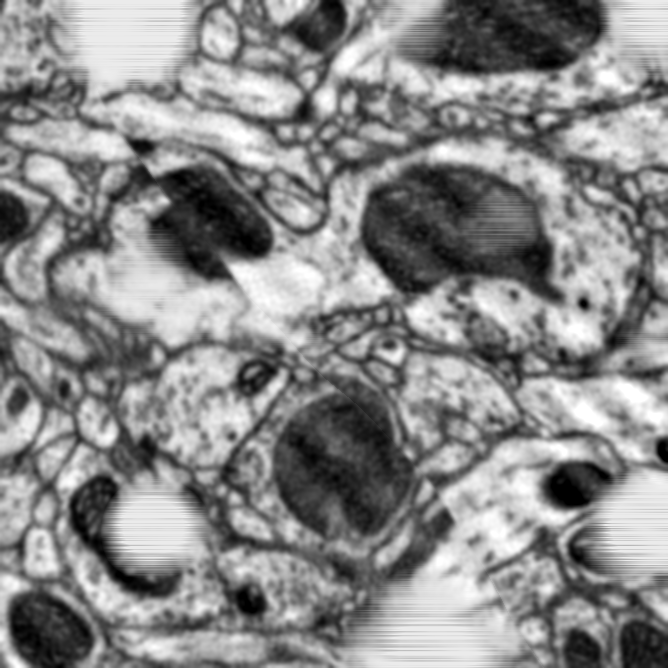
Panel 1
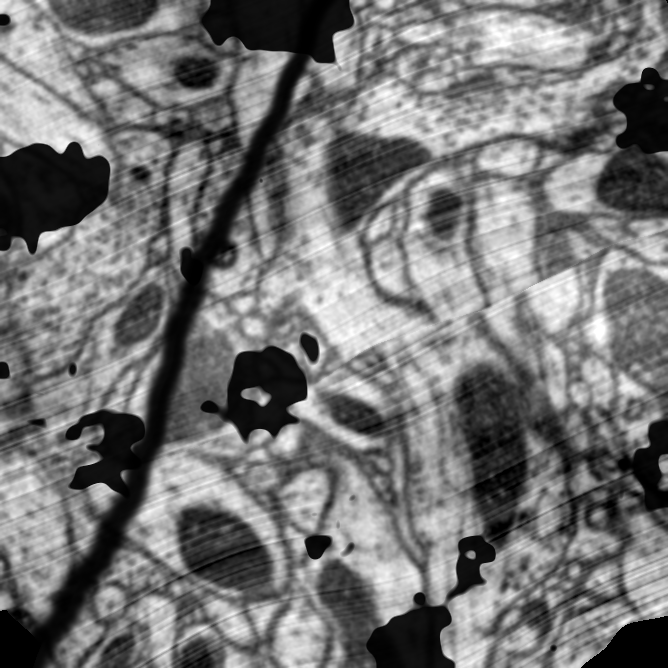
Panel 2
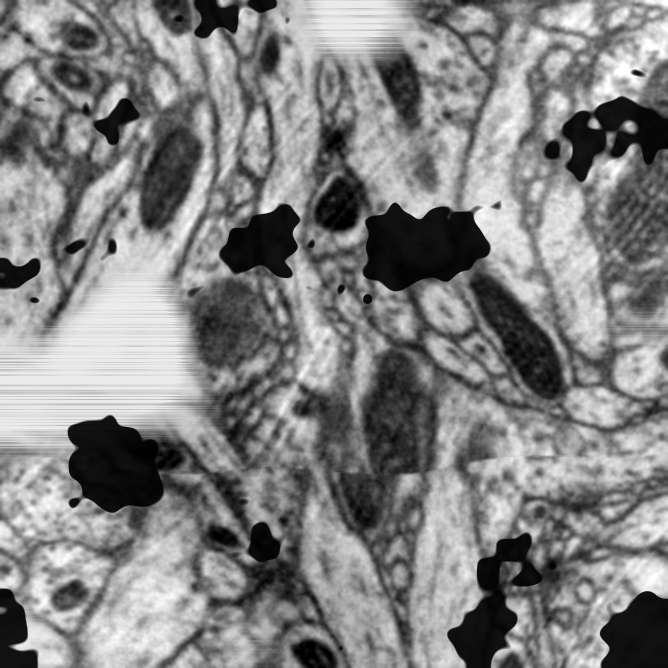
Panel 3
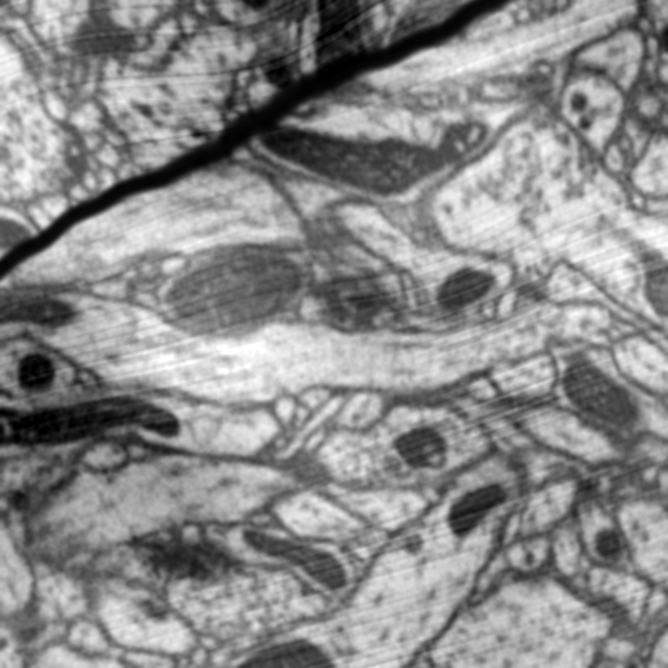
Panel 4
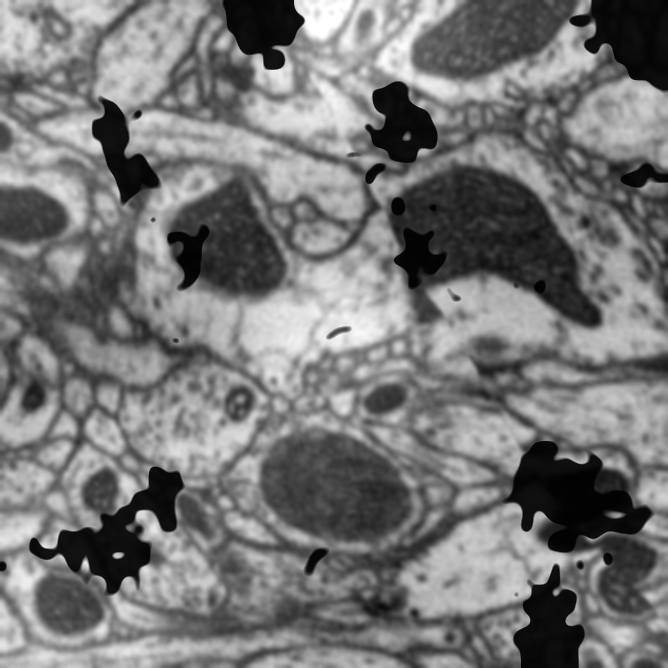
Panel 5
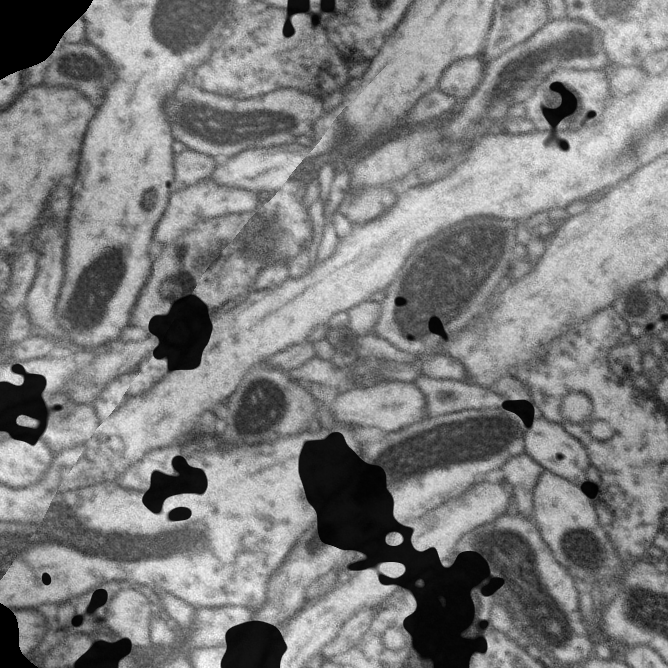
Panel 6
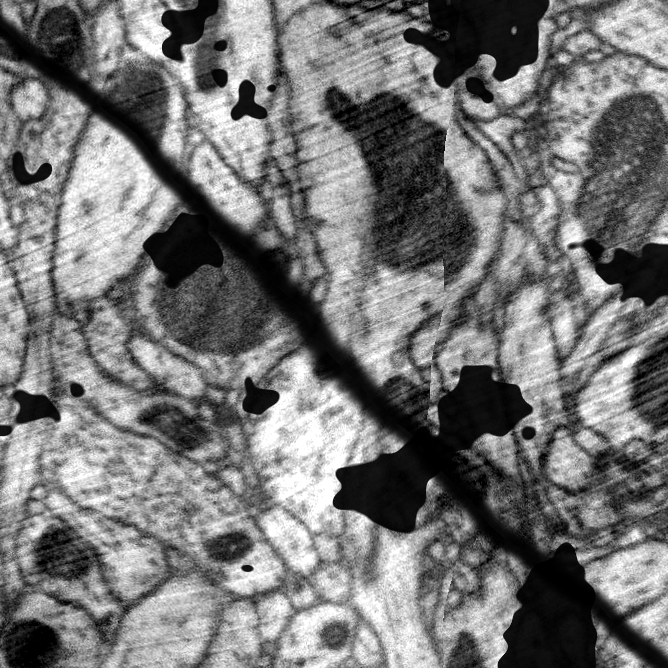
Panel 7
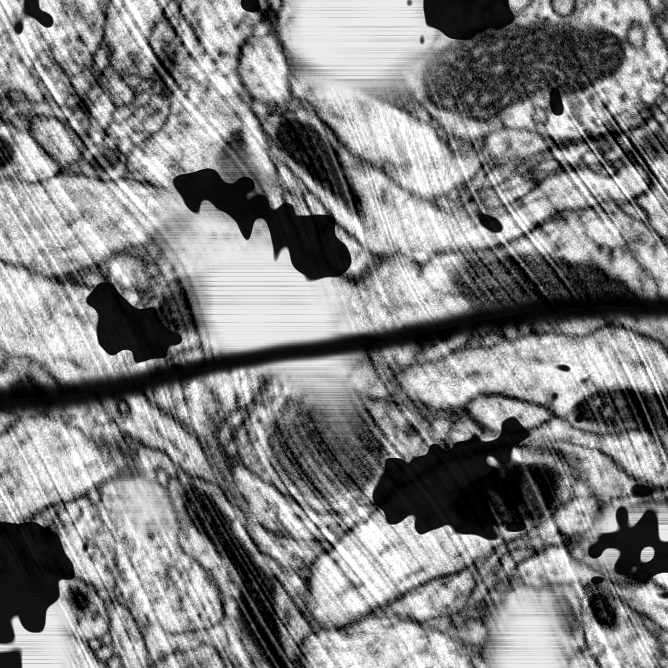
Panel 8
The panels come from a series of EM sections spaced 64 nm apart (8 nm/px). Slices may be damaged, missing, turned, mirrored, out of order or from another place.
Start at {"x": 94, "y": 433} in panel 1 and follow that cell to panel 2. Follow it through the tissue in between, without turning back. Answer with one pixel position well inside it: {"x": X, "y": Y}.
{"x": 188, "y": 175}

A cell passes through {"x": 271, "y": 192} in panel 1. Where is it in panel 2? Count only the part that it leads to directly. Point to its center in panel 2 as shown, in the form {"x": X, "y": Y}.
{"x": 387, "y": 263}

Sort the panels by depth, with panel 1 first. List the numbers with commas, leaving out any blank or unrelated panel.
1, 5, 7, 2, 8, 3, 6, 4

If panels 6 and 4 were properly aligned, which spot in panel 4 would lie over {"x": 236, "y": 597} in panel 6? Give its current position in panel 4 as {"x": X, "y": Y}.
{"x": 560, "y": 126}

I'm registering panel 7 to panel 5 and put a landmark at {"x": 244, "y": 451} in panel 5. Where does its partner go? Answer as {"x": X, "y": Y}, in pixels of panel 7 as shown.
{"x": 278, "y": 364}

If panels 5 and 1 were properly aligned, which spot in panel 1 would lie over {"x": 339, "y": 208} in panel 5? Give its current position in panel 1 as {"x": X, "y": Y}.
{"x": 309, "y": 183}

